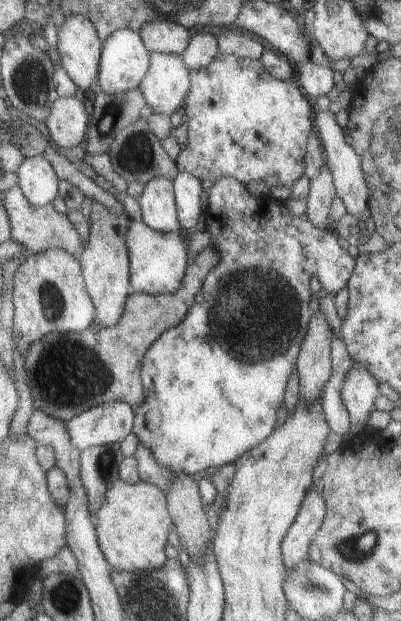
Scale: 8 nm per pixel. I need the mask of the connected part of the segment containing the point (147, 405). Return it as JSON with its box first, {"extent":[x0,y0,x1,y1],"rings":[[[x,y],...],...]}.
{"extent":[133,177,357,477],"rings":[[[231,177],[216,181],[210,189],[209,207],[205,211],[206,229],[213,237],[212,242],[221,253],[221,262],[205,279],[201,293],[197,295],[193,308],[186,319],[174,329],[168,330],[158,338],[157,342],[145,355],[141,369],[142,381],[145,387],[146,401],[135,410],[135,424],[133,433],[139,442],[142,442],[154,454],[156,461],[174,471],[183,471],[192,476],[199,477],[208,467],[224,467],[236,463],[240,458],[249,453],[257,445],[266,441],[276,429],[276,416],[280,406],[284,404],[284,394],[288,388],[288,380],[297,370],[297,361],[301,354],[301,347],[305,342],[310,322],[314,316],[311,302],[314,294],[310,292],[310,278],[316,277],[324,288],[326,294],[337,294],[347,287],[354,273],[357,258],[339,244],[339,237],[327,229],[314,227],[306,214],[294,217],[283,205],[283,202],[269,197],[255,197],[248,192],[245,184]]]}

